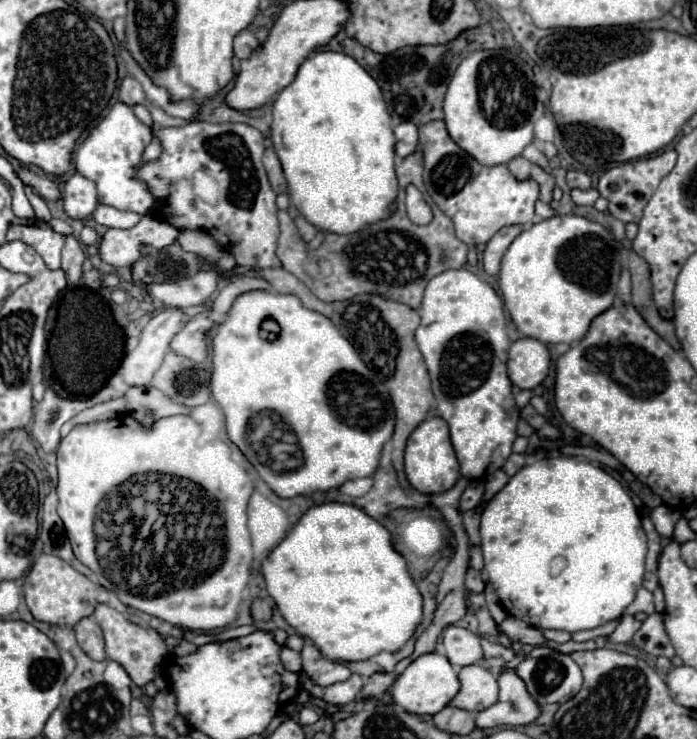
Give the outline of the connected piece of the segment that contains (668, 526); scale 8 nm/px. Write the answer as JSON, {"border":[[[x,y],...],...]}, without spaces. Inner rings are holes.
{"border":[[[661,504],[661,506],[651,510],[651,520],[655,524],[655,530],[663,538],[673,538],[673,526],[677,524],[679,518],[681,518],[681,512],[671,508],[671,506],[667,506],[667,504]]]}

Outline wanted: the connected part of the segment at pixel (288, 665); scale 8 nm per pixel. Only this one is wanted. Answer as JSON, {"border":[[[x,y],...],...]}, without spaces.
{"border":[[[283,646],[281,648],[281,662],[283,662],[285,670],[289,670],[289,672],[301,672],[301,652]]]}

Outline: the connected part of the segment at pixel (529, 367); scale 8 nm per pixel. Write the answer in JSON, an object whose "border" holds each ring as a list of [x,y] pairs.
{"border":[[[521,338],[511,344],[507,370],[515,386],[531,390],[539,386],[551,368],[551,356],[543,342],[533,338]]]}

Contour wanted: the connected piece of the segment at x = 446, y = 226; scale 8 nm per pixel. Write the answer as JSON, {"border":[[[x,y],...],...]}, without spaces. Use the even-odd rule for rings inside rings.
{"border":[[[413,152],[407,158],[401,158],[397,162],[397,178],[399,178],[399,200],[397,210],[391,218],[371,224],[369,228],[339,236],[339,234],[325,234],[321,248],[307,252],[305,242],[297,234],[295,222],[287,214],[287,210],[279,210],[279,242],[277,242],[277,258],[281,260],[281,266],[295,274],[319,300],[323,302],[341,302],[351,300],[357,294],[379,294],[387,300],[403,302],[413,310],[419,310],[423,290],[427,282],[451,268],[463,268],[467,264],[467,252],[469,246],[455,238],[453,222],[447,218],[435,202],[429,198],[425,186],[423,186],[423,156],[421,152]],[[407,184],[415,184],[425,200],[433,208],[433,220],[427,226],[417,226],[407,218],[405,212],[405,188]]]}

